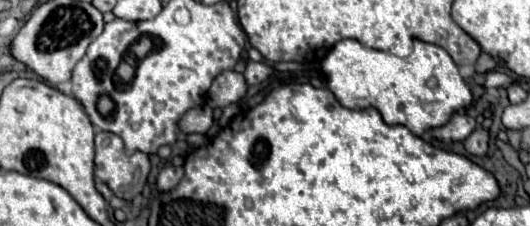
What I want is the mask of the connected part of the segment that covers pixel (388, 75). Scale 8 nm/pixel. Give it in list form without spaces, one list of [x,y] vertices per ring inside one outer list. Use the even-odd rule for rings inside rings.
[[[357,39],[339,41],[323,61],[329,89],[347,109],[377,109],[387,125],[405,125],[415,135],[447,123],[449,115],[473,101],[449,53],[433,43],[413,39],[413,53],[405,59],[365,47]]]

